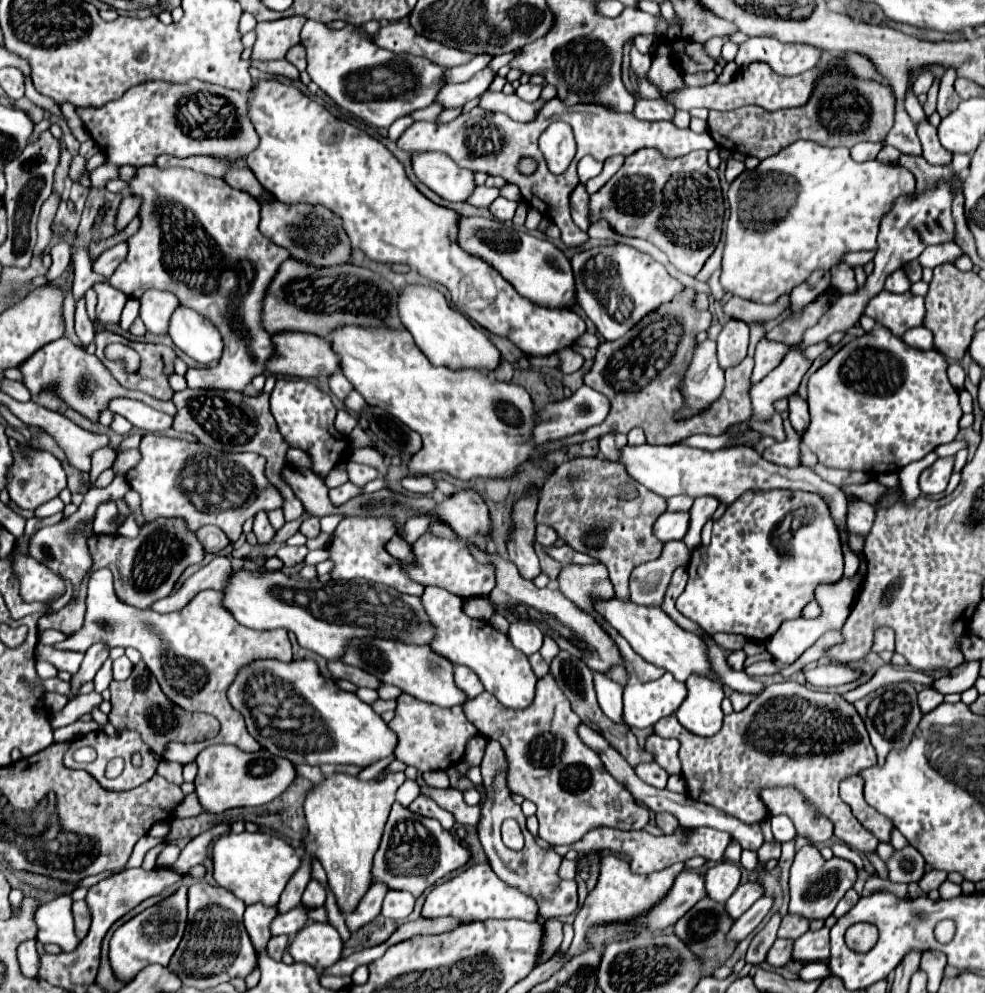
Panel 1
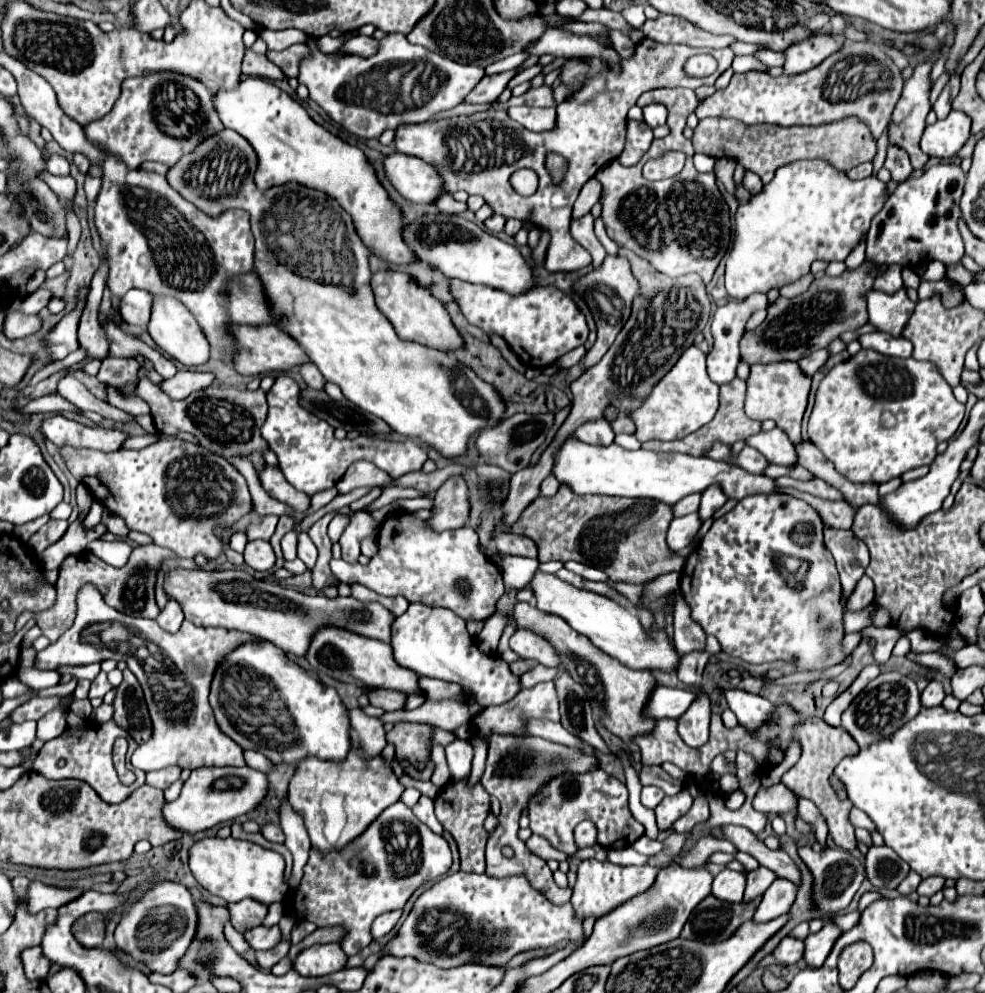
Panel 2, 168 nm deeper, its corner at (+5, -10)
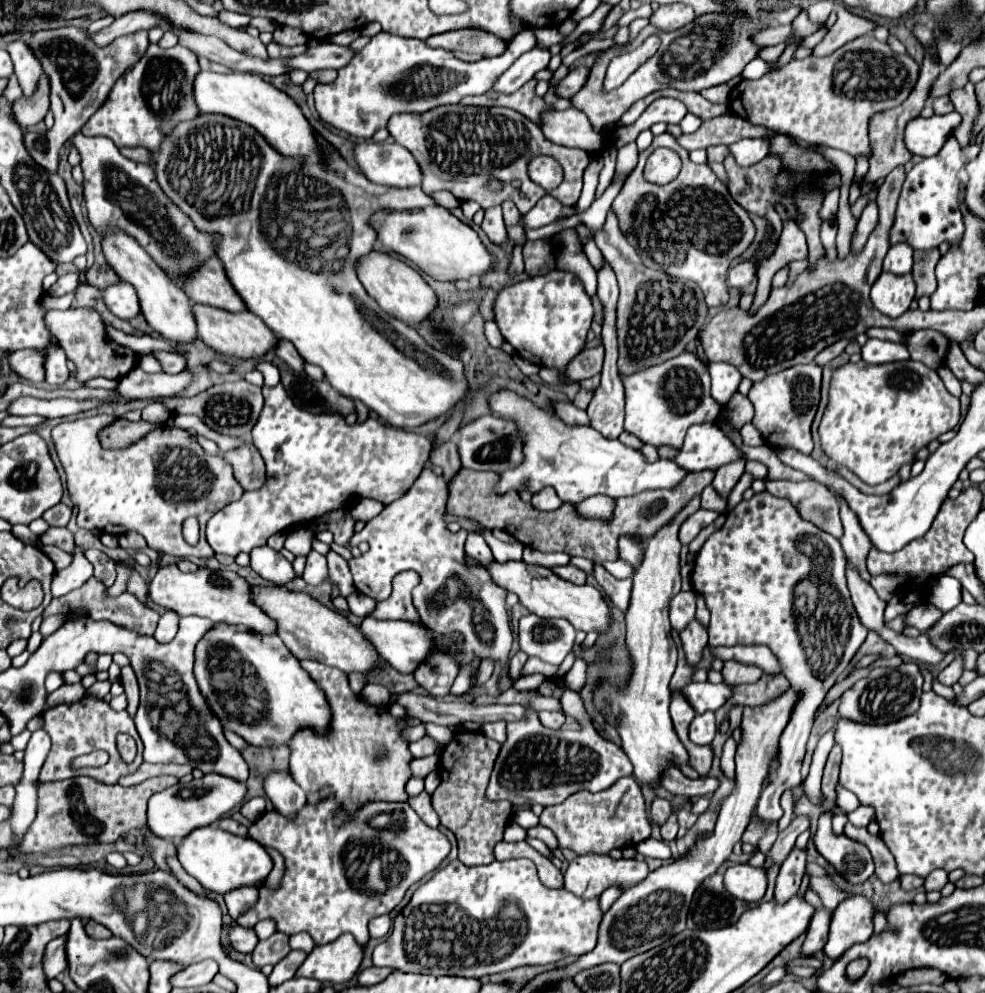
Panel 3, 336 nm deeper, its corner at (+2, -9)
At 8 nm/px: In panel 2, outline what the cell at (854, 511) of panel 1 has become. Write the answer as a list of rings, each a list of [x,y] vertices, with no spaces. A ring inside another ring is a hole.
[[[785,487],[785,489],[781,489],[781,493],[787,493],[791,497],[797,497],[797,499],[803,499],[805,503],[809,503],[821,515],[821,521],[827,527],[833,527],[833,529],[851,529],[851,525],[853,525],[855,513],[853,513],[853,509],[845,501],[817,499],[815,495],[801,493],[801,491],[793,489],[793,487]]]

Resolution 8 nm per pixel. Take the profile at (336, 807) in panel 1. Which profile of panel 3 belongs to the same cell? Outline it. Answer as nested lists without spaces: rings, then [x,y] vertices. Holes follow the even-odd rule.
[[[300,662],[302,668],[322,686],[332,706],[332,734],[328,738],[314,736],[310,730],[302,730],[290,742],[290,774],[296,784],[306,792],[308,804],[318,804],[326,788],[340,792],[342,810],[350,816],[362,810],[370,802],[402,802],[408,800],[404,790],[412,754],[408,742],[400,738],[402,728],[396,726],[386,706],[368,706],[350,690],[348,676],[336,668],[322,666],[320,662]]]

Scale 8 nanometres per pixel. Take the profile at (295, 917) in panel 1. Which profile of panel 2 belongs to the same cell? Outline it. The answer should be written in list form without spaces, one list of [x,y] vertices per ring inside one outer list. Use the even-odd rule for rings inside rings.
[[[253,927],[253,929],[249,929],[249,931],[245,931],[243,933],[243,937],[245,937],[245,941],[257,951],[257,949],[271,949],[271,947],[275,947],[279,941],[281,941],[281,931],[279,931],[279,927],[271,927],[271,929],[267,929],[267,927]]]

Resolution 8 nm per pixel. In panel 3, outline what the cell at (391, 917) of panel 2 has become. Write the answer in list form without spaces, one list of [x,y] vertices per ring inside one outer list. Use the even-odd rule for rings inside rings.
[[[378,916],[378,918],[374,918],[370,922],[370,926],[368,926],[370,936],[372,938],[384,938],[388,934],[388,930],[390,930],[390,924],[392,924],[390,916]]]

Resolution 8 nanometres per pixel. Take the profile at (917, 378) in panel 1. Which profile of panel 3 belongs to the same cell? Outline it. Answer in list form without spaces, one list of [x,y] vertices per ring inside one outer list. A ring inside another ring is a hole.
[[[864,360],[844,364],[834,370],[830,382],[828,406],[824,410],[822,422],[818,426],[822,450],[830,460],[852,470],[866,484],[880,484],[896,476],[904,464],[916,460],[916,452],[926,448],[930,440],[940,434],[954,430],[960,422],[960,398],[952,396],[936,370],[924,366],[922,362],[904,360],[890,364],[868,364]]]

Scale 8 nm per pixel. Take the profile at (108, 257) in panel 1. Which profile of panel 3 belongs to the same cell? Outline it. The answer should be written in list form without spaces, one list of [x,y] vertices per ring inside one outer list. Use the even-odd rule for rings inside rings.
[[[34,348],[16,350],[10,354],[10,368],[26,380],[30,380],[34,384],[42,384],[46,378],[44,358],[46,358],[46,354],[42,350],[34,350]]]

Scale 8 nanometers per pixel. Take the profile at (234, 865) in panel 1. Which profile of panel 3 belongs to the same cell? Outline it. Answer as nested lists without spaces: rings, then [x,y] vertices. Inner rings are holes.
[[[204,826],[188,834],[178,846],[178,860],[190,876],[194,876],[208,892],[216,892],[216,894],[228,894],[236,888],[256,886],[274,868],[272,858],[258,842],[250,838],[234,836],[230,832],[220,830],[218,826]]]

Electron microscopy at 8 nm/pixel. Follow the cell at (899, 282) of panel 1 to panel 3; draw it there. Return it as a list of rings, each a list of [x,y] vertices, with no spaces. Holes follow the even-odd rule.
[[[892,246],[884,258],[884,272],[896,276],[908,274],[912,270],[912,248],[910,246]]]

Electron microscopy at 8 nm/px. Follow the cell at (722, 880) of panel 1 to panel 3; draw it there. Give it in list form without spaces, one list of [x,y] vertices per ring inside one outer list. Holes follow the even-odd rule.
[[[734,864],[724,872],[724,888],[744,902],[758,902],[766,892],[766,874],[762,868]]]

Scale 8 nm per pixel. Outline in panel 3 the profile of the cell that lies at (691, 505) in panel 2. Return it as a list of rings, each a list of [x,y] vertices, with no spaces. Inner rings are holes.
[[[706,486],[704,492],[700,494],[700,506],[706,510],[714,510],[714,512],[722,514],[726,510],[726,500],[720,498],[712,486]]]

